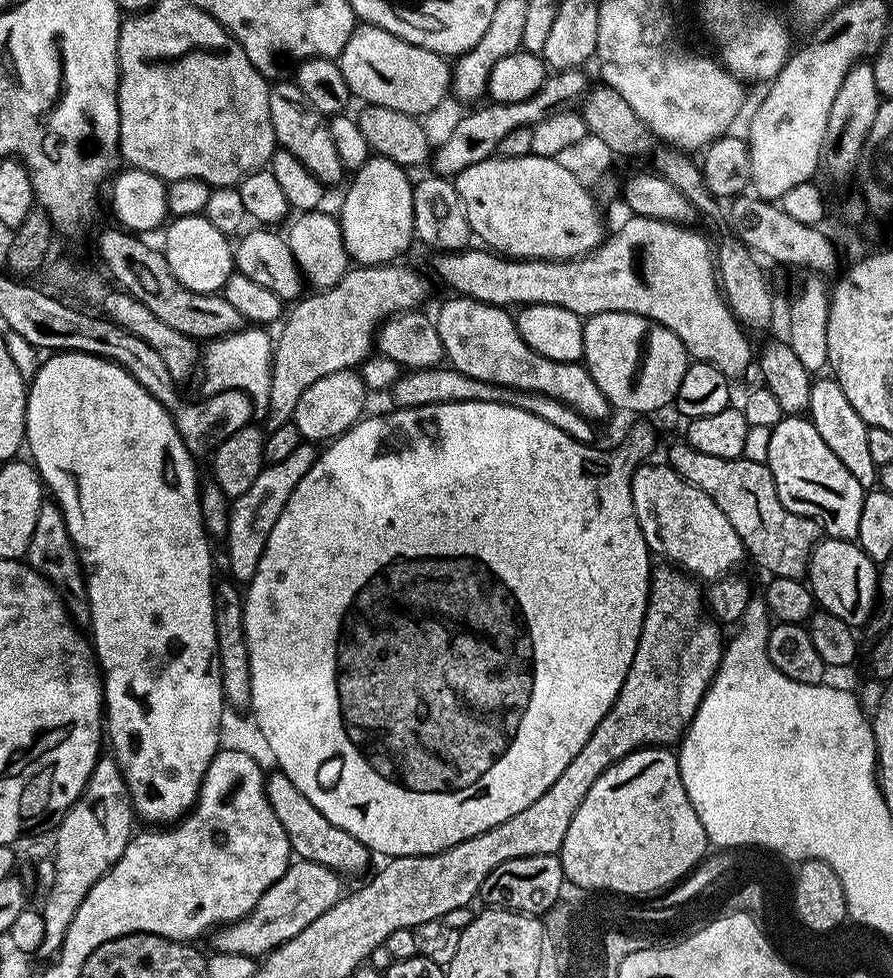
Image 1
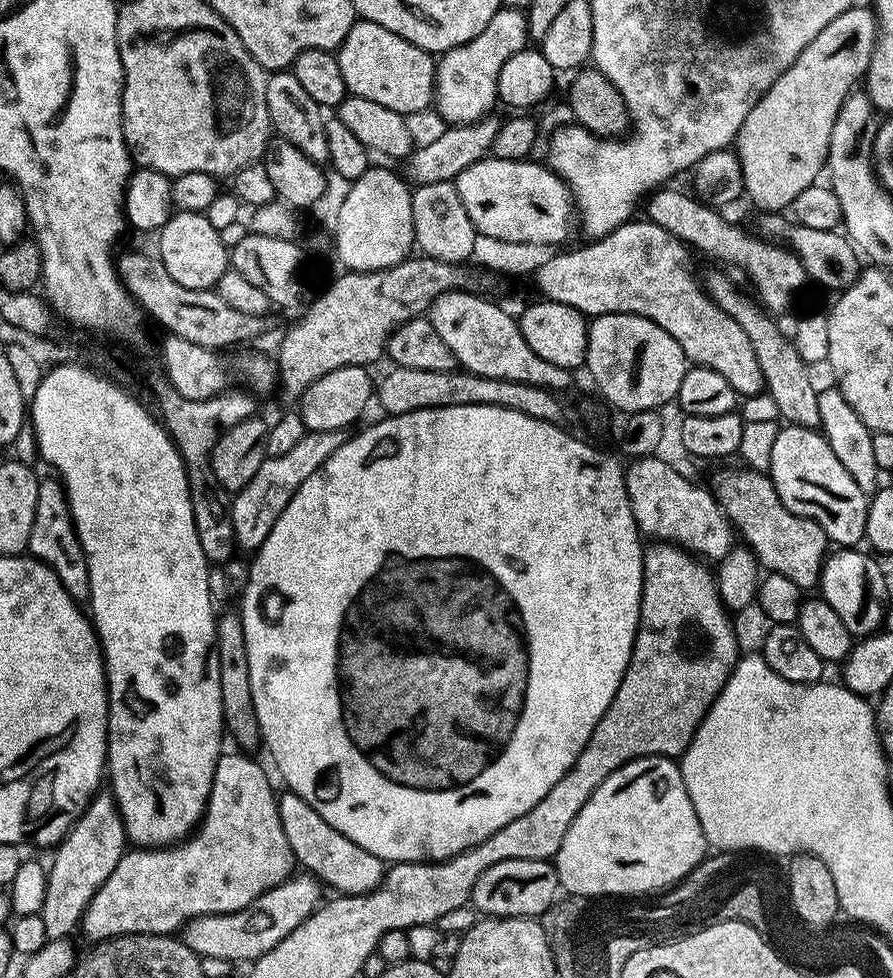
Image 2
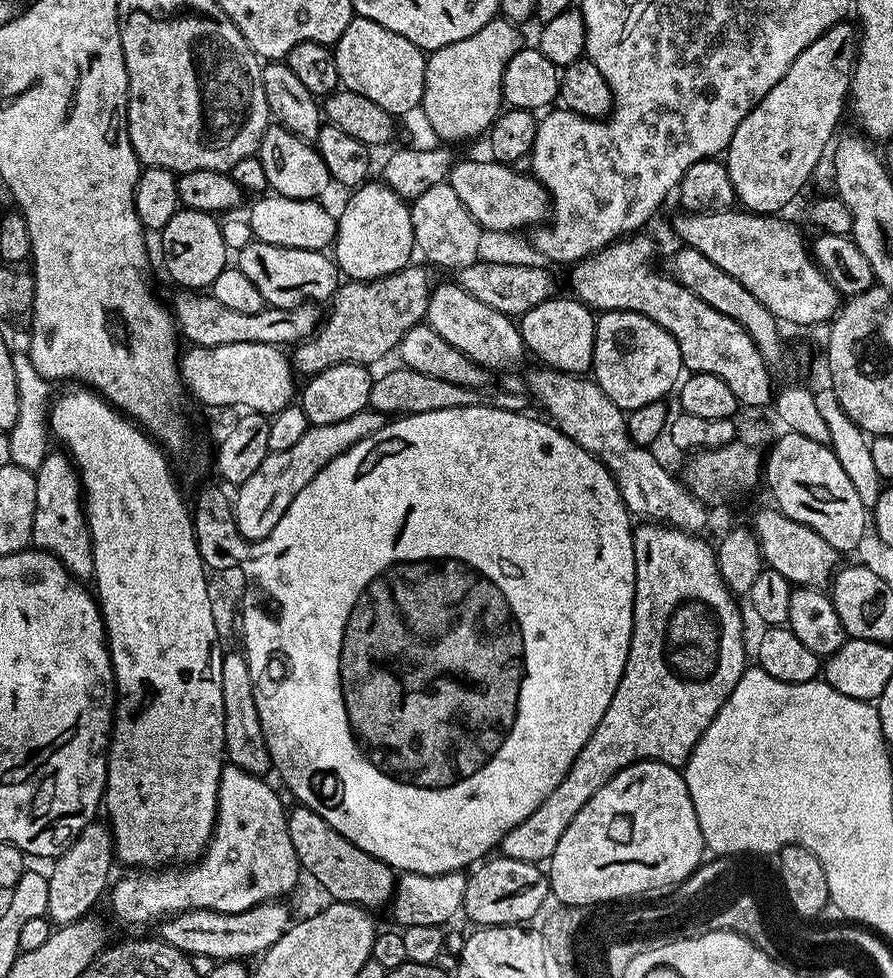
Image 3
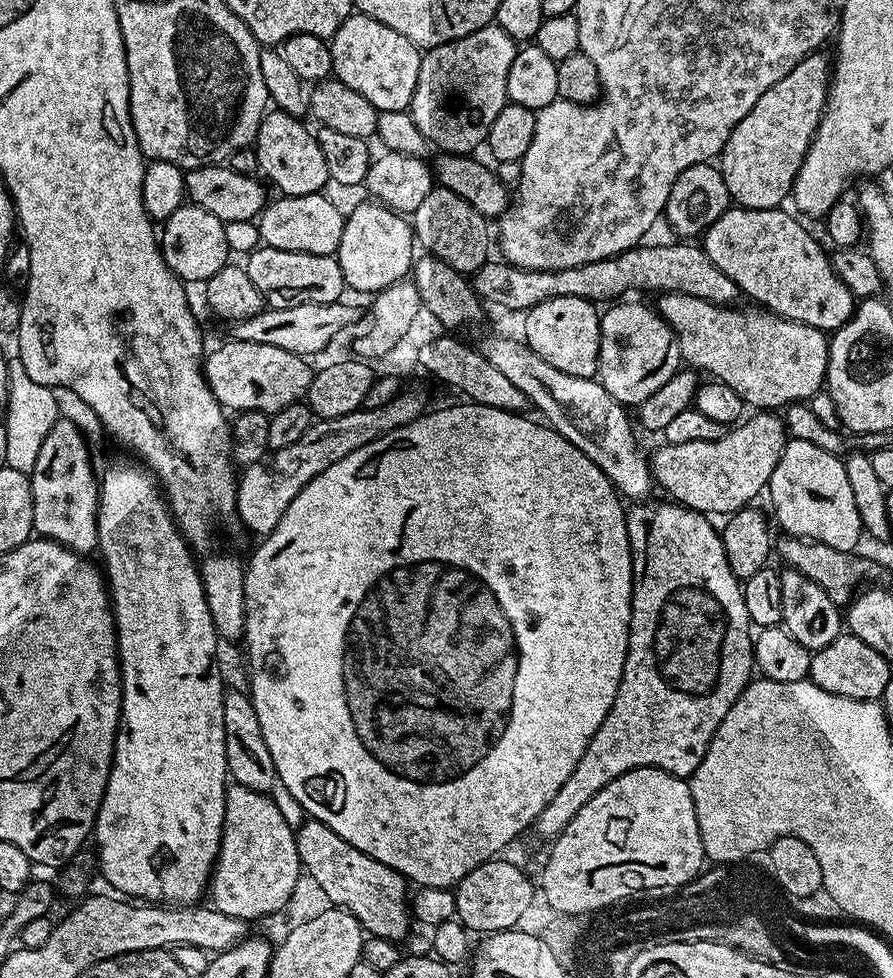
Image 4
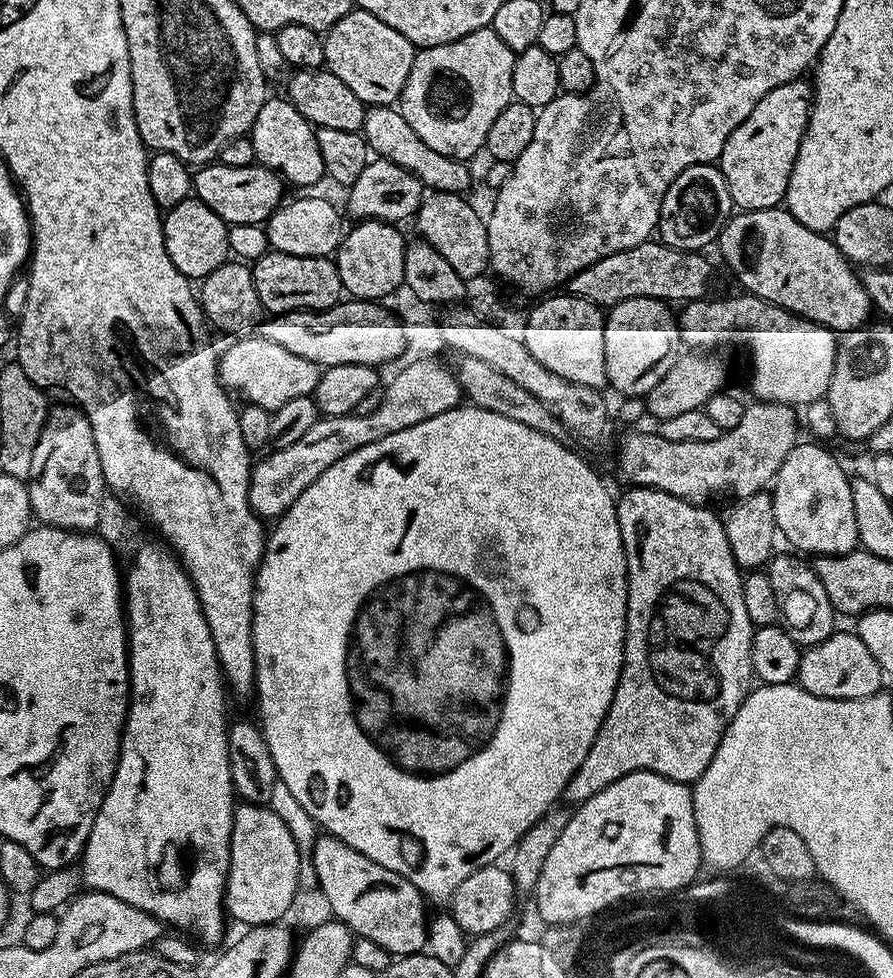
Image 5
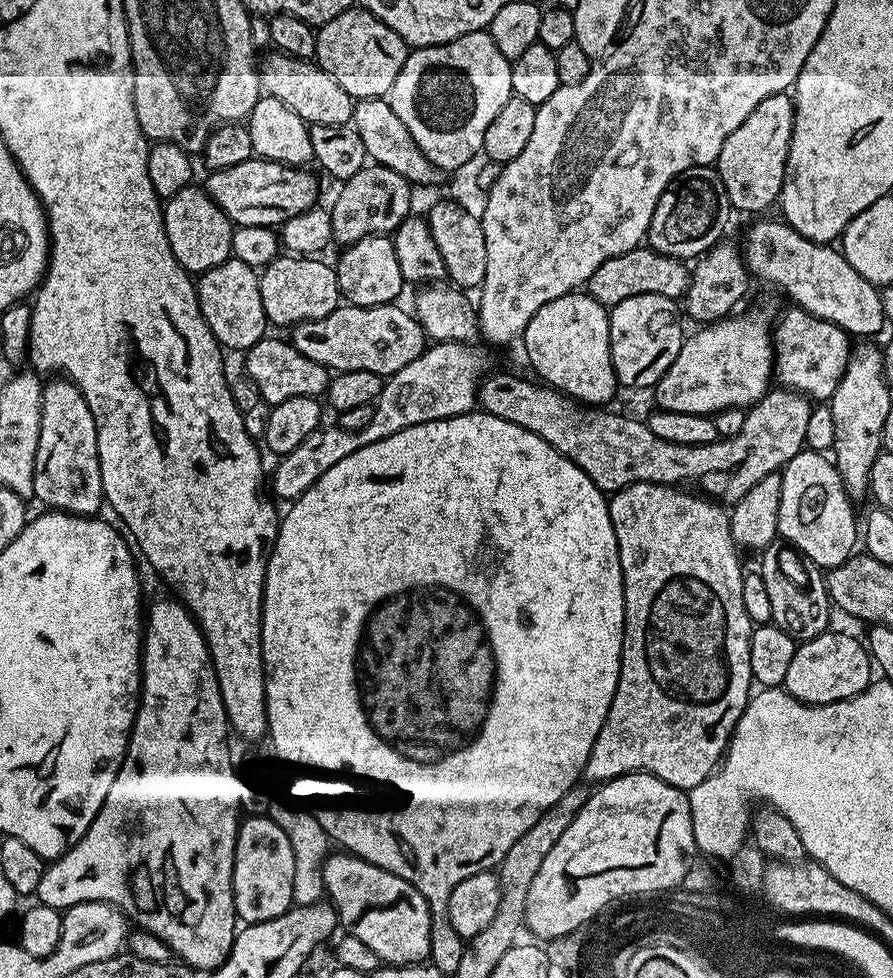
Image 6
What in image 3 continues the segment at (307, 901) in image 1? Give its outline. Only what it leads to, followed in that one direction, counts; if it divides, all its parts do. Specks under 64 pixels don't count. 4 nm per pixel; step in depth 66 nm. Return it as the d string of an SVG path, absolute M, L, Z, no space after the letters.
M284 902L259 904L241 912L215 912L209 908L187 908L177 916L169 916L159 921L159 939L170 946L182 950L189 958L206 954L218 962L225 960L243 961L244 956L259 957L268 951L278 938L290 927L290 908Z

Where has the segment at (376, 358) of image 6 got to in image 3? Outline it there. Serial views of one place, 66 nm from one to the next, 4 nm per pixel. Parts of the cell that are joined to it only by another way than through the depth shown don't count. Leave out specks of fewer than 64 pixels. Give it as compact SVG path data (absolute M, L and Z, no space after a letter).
M196 290L177 291L176 301L171 301L170 307L174 313L174 319L178 325L179 331L189 341L189 345L198 348L213 348L223 344L233 344L234 342L262 342L263 344L275 344L277 346L295 346L300 341L307 341L320 327L322 323L322 312L316 308L315 303L309 302L299 304L293 308L274 308L266 306L258 314L238 314L238 310L229 310L228 307L222 306L218 298L211 294L201 294Z

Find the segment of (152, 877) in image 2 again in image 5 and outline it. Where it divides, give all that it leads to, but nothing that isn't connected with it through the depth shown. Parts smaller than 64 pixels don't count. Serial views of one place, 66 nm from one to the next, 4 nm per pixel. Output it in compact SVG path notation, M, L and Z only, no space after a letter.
M241 803L232 814L232 849L228 881L224 887L224 907L227 915L231 919L233 916L234 919L241 920L244 926L280 922L300 888L299 862L299 848L290 836L285 822L278 818L274 810L263 804Z

